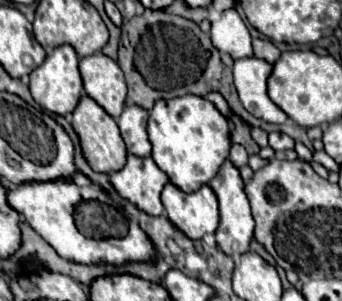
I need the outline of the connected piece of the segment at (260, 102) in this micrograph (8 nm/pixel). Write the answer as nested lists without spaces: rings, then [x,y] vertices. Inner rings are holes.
[[[248,56],[234,60],[234,86],[242,106],[256,118],[272,124],[284,124],[288,116],[268,96],[268,76],[272,64],[264,58]]]

